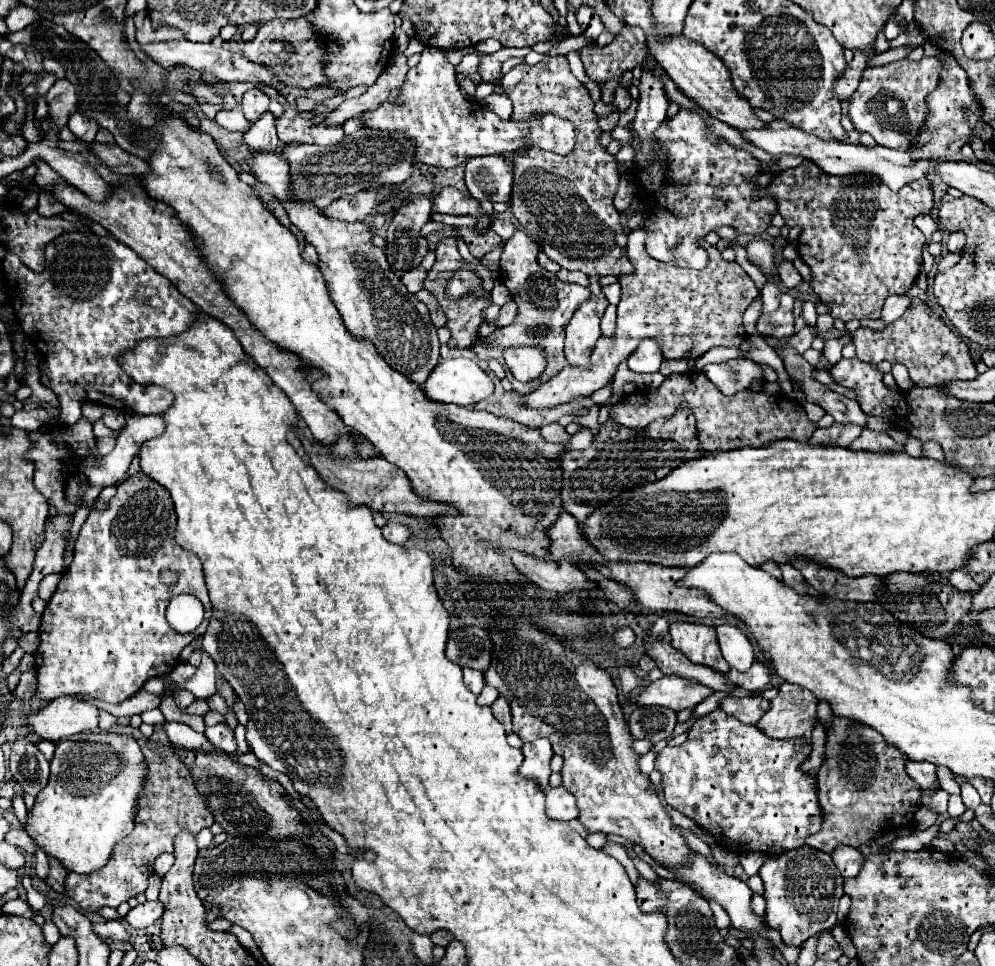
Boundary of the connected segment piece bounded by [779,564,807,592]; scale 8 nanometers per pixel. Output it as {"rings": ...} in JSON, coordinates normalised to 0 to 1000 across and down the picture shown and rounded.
{"rings":[[[783,584],[783,588],[785,588],[785,592],[787,592],[787,602],[789,602],[789,605],[797,607],[797,609],[803,611],[803,613],[811,613],[809,607],[805,605],[807,596],[805,596],[803,590],[799,590],[795,584]]]}

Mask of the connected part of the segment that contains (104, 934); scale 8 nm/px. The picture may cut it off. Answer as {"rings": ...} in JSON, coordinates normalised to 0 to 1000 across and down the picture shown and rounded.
{"rings":[[[116,952],[116,954],[102,954],[93,959],[95,967],[102,971],[110,971],[110,973],[122,973],[122,975],[130,975],[130,965],[126,963],[124,954]]]}

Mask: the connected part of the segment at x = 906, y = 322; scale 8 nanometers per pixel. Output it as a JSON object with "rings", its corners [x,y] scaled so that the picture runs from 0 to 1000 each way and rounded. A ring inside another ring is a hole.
{"rings":[[[916,308],[914,319],[910,321],[910,325],[889,337],[887,342],[875,342],[875,340],[861,340],[859,344],[851,344],[851,342],[831,342],[825,344],[821,337],[809,337],[805,344],[801,344],[799,348],[795,348],[795,356],[797,360],[807,366],[811,360],[815,360],[815,354],[819,350],[827,350],[827,352],[835,352],[835,350],[847,350],[853,348],[855,354],[861,360],[861,371],[875,375],[875,377],[883,377],[887,373],[891,375],[904,375],[908,379],[912,379],[914,389],[918,393],[920,400],[940,400],[940,398],[948,398],[952,393],[976,393],[982,389],[980,383],[980,375],[974,369],[974,364],[964,364],[964,362],[974,362],[966,352],[948,352],[952,348],[962,348],[958,344],[952,344],[956,340],[948,337],[950,333],[946,329],[940,329],[936,325],[936,319],[932,317],[932,313],[928,313],[926,308]]]}

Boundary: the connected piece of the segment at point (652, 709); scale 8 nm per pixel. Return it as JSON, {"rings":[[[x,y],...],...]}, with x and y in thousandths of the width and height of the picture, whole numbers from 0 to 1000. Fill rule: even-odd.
{"rings":[[[640,731],[630,747],[636,764],[646,764],[654,770],[670,766],[676,760],[678,749],[680,737],[664,731]]]}

